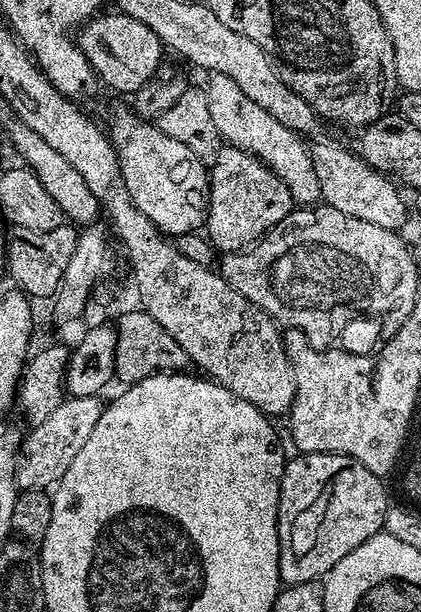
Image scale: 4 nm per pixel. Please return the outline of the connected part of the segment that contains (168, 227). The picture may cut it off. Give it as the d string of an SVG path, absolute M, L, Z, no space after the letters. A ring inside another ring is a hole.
M128 105L121 106L114 112L109 126L107 130L109 141L117 149L117 159L121 162L121 181L124 182L135 208L139 208L139 212L143 212L143 216L147 216L147 220L154 222L158 230L166 236L200 231L205 225L205 215L209 212L209 170L206 163L201 162L199 156L195 156L195 152L191 152L191 148L187 148L187 144L179 144L179 140L171 140L171 136L167 136L167 132L163 132L152 121L139 118Z

